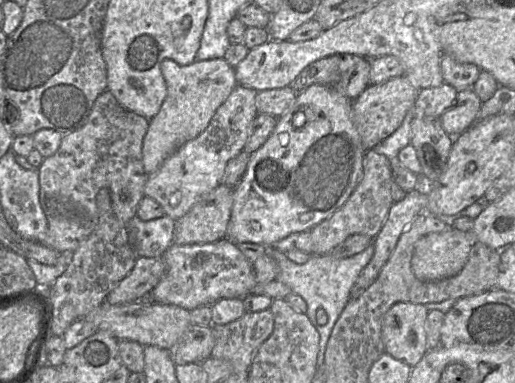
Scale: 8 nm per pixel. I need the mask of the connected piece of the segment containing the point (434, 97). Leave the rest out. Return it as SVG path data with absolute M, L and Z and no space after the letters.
M445 82L439 87L420 89L414 103L415 116L439 119L454 105L457 95L458 90Z

